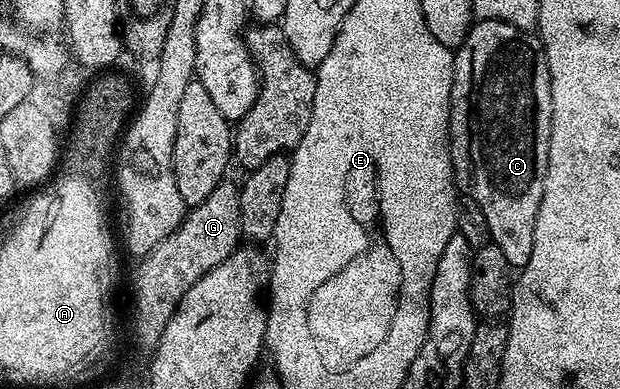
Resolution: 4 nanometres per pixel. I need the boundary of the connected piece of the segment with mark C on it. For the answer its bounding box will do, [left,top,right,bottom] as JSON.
[448,19,552,269]

